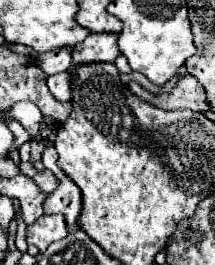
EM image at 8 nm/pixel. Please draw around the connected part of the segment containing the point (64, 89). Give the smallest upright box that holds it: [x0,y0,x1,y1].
[48,70,74,102]

